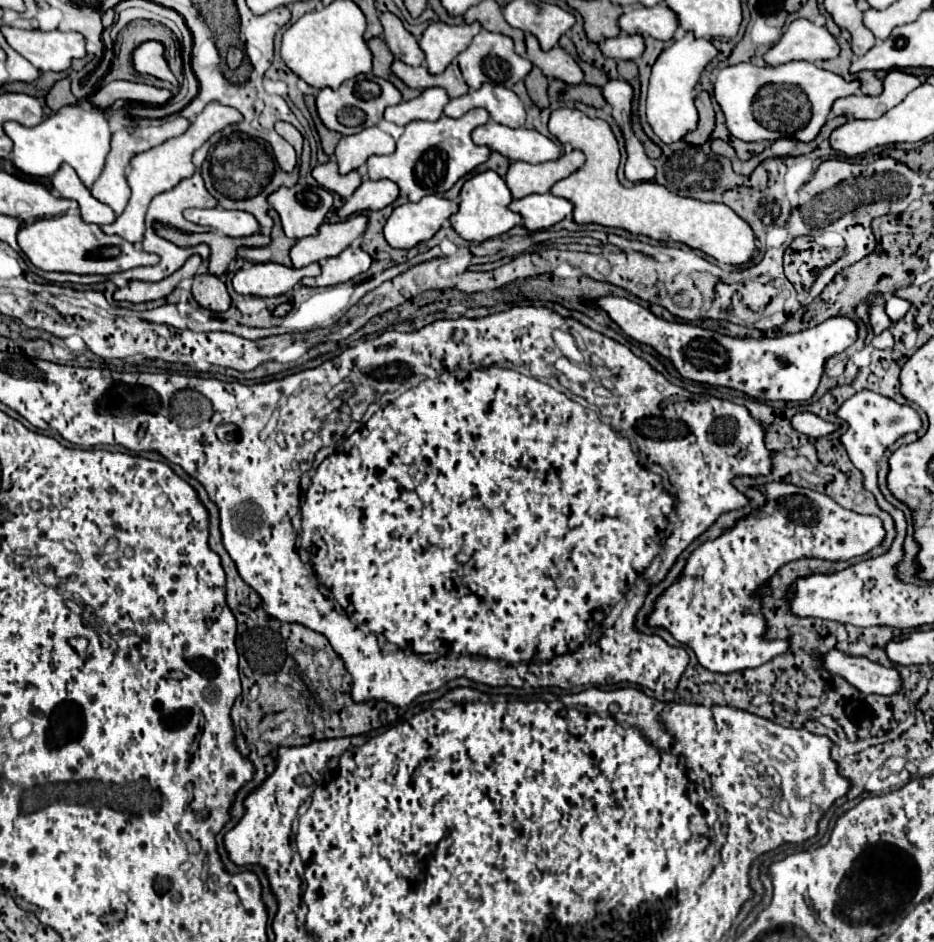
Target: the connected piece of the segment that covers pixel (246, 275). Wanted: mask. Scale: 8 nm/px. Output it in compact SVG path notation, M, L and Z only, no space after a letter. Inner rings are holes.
M248 263L232 279L236 293L254 297L278 297L294 289L302 277L318 277L320 265L312 263L304 269L272 265L272 263Z

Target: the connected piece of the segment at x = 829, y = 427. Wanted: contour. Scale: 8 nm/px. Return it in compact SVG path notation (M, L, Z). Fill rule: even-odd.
M802 411L802 413L796 413L794 419L792 419L792 427L804 435L810 435L814 439L818 437L824 437L824 435L830 435L834 433L840 425L838 423L830 423L830 421L824 421L822 417L814 415L814 413L808 413L808 411Z

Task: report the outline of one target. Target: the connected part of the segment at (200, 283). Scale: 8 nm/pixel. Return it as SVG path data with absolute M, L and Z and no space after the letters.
M210 273L194 277L192 295L200 307L210 311L226 311L230 307L230 295L226 291L226 285Z

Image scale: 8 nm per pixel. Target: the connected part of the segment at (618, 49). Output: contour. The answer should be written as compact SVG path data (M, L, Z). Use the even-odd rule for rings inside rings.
M622 33L622 35L614 37L614 39L608 39L608 41L600 43L600 51L606 57L612 57L616 61L620 61L620 59L634 61L644 53L644 37L642 35Z

